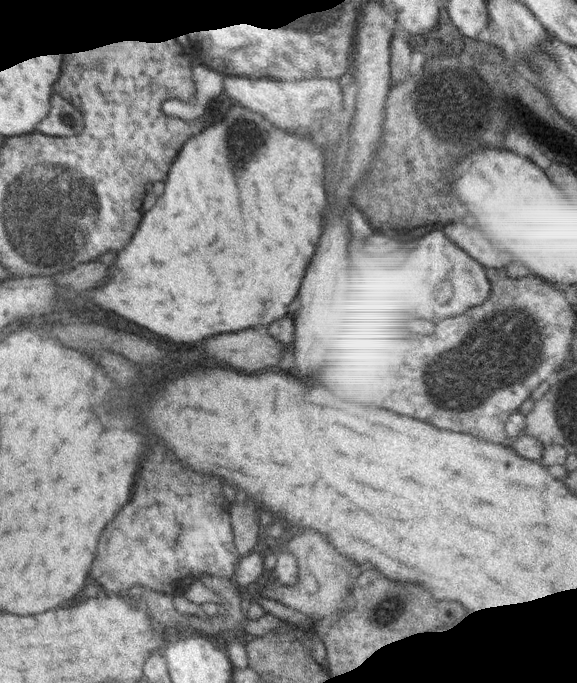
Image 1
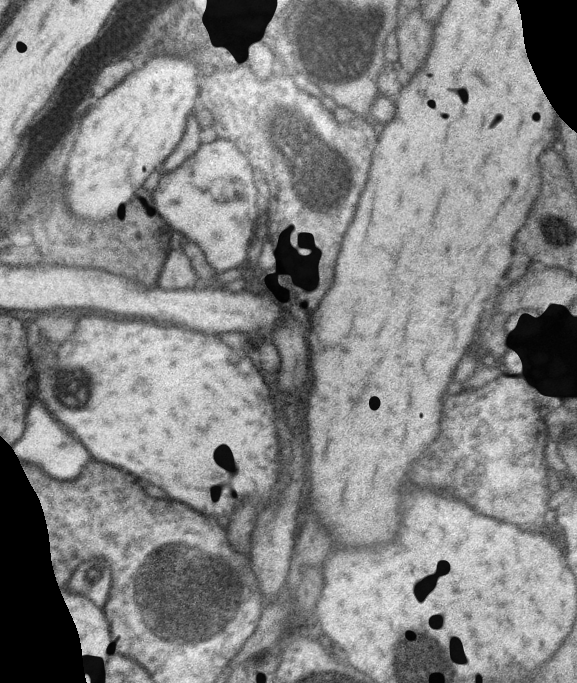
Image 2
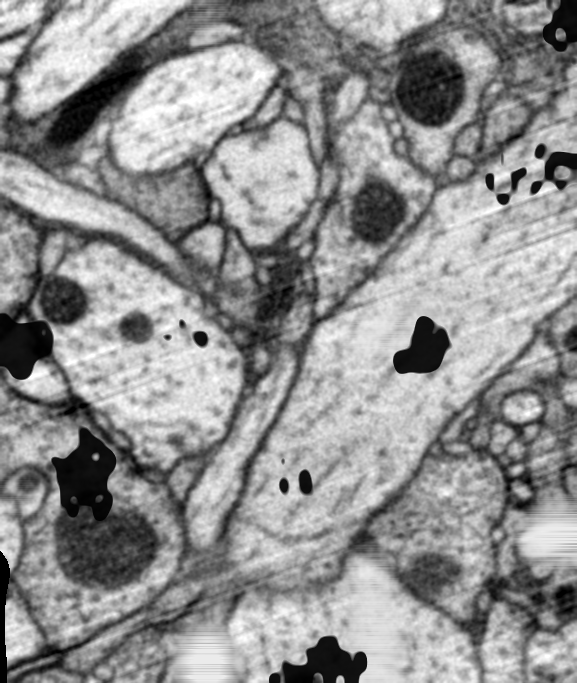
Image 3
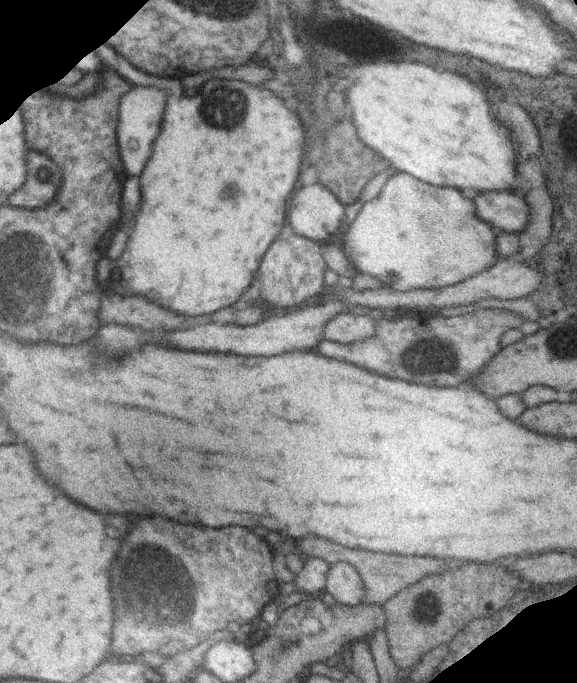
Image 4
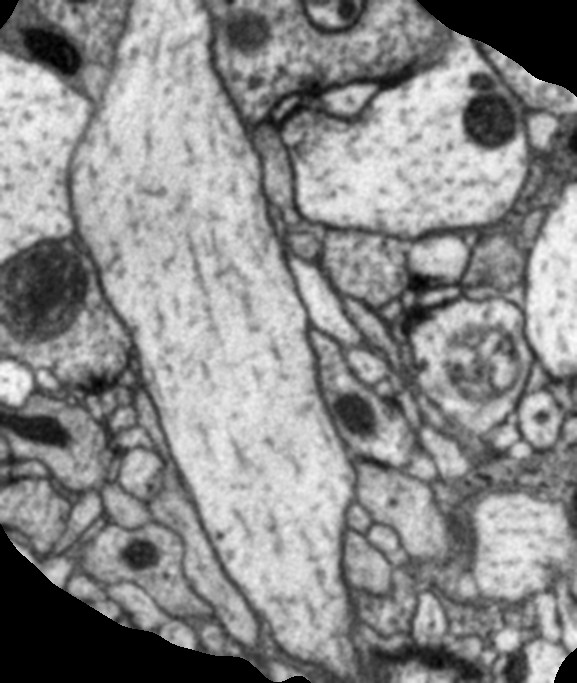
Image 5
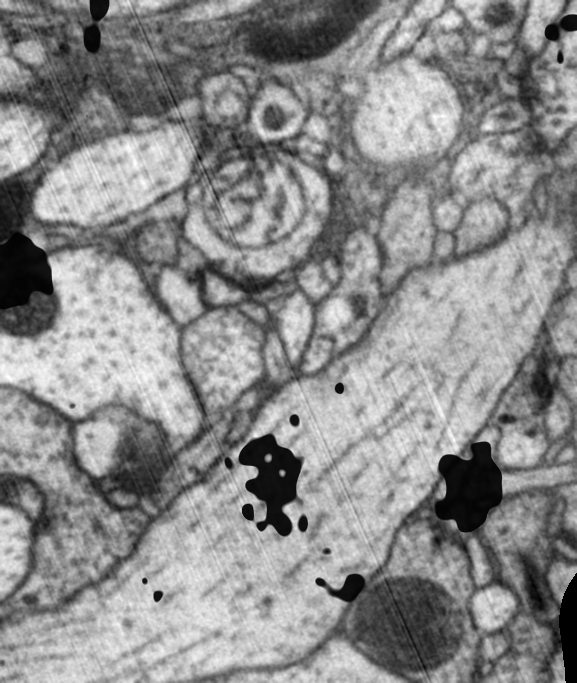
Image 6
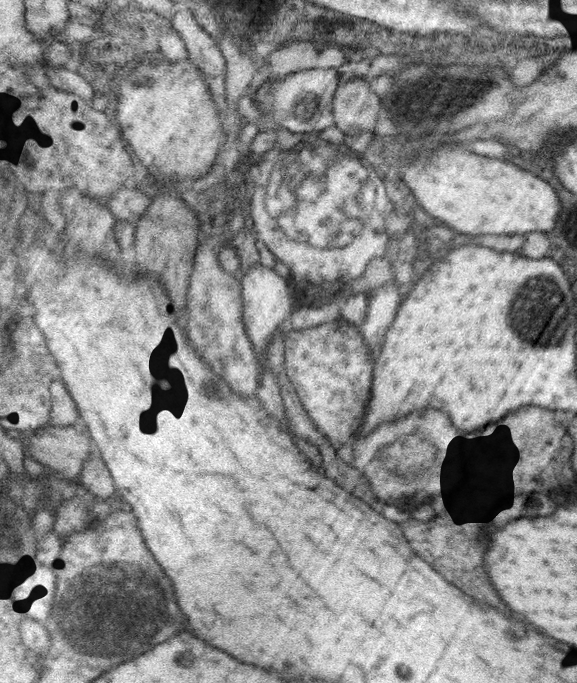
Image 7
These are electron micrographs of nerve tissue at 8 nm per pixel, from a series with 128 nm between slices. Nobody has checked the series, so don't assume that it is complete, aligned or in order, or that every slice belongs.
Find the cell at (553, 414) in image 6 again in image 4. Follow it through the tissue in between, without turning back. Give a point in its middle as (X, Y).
(305, 633)

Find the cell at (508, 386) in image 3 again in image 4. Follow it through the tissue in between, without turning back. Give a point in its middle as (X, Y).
(383, 576)

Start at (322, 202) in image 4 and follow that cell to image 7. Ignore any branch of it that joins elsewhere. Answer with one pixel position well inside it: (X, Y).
(382, 311)

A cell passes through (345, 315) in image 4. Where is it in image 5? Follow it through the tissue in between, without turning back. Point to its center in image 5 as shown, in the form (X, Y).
(370, 368)

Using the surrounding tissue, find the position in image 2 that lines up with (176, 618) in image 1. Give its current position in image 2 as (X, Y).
(569, 434)

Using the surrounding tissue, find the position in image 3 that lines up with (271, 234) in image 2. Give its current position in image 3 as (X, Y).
(309, 234)

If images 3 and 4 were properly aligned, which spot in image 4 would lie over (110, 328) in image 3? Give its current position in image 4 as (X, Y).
(218, 170)

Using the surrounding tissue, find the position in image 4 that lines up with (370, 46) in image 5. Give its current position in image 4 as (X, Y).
(97, 167)

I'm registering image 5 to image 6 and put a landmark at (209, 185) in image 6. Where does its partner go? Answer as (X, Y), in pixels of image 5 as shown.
(518, 333)

